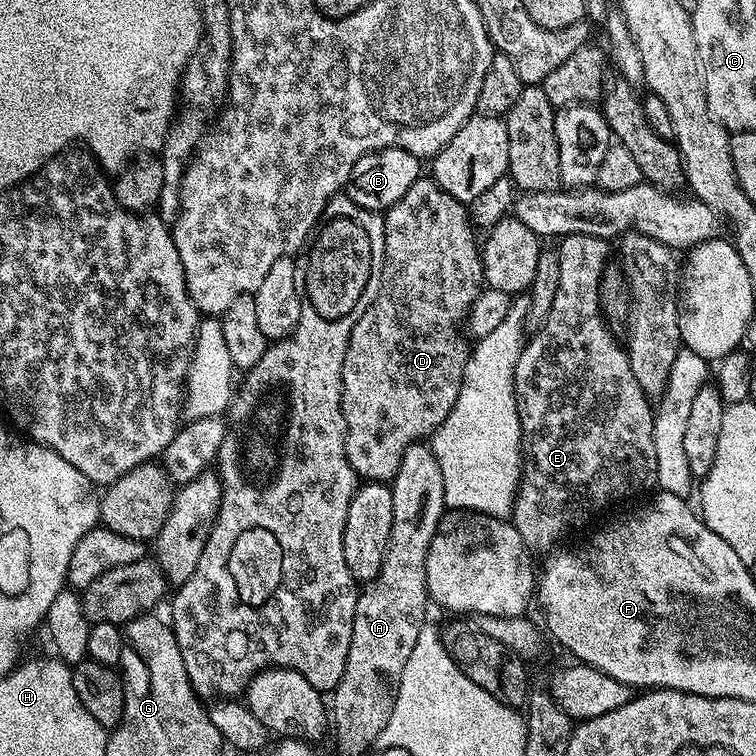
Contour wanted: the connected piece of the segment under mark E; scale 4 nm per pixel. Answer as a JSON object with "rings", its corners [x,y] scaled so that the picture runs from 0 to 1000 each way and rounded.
{"rings":[[[759,310],[745,313],[739,319],[738,332],[738,389],[733,389],[733,399],[728,405],[728,415],[722,426],[708,440],[709,444],[697,451],[685,474],[683,485],[683,536],[688,549],[688,574],[693,589],[693,622],[688,627],[688,647],[683,651],[683,663],[677,671],[675,690],[690,706],[690,717],[700,722],[709,720],[735,720],[751,704],[755,693],[766,690],[771,683],[788,677],[794,667],[803,664],[808,656],[831,656],[835,651],[852,651],[856,646],[866,647],[868,628],[873,624],[874,599],[865,590],[865,534],[839,500],[839,489],[833,489],[831,468],[824,454],[810,446],[811,435],[794,405],[794,369],[798,368],[804,344],[806,319],[796,312],[780,310]]]}

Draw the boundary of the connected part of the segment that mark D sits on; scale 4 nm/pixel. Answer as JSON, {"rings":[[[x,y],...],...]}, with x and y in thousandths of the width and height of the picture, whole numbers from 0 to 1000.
{"rings":[[[557,235],[507,282],[508,308],[508,356],[500,378],[500,389],[495,399],[484,411],[475,414],[467,422],[463,437],[463,452],[458,458],[458,468],[452,479],[452,553],[455,554],[455,589],[458,606],[463,616],[471,623],[472,631],[481,638],[516,638],[526,627],[532,603],[544,587],[560,583],[567,574],[575,571],[577,565],[593,552],[595,542],[601,542],[601,532],[606,532],[606,521],[611,516],[611,505],[616,495],[616,479],[622,464],[620,451],[611,438],[611,426],[618,425],[619,411],[638,385],[640,376],[640,345],[636,329],[632,327],[632,312],[624,308],[624,296],[619,292],[620,276],[606,262],[595,262],[585,246],[579,246],[570,235]]]}

